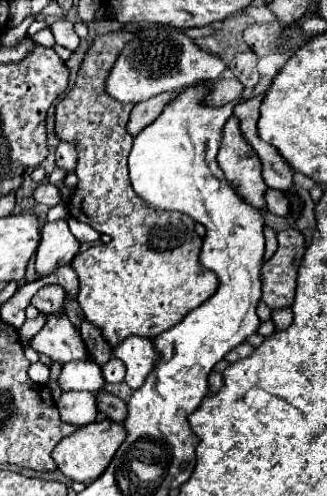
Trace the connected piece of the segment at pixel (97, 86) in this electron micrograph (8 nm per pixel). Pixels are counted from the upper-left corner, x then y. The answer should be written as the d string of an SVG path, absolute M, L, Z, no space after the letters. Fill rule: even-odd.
M124 30L98 36L80 66L76 86L56 106L56 134L60 140L72 142L78 150L78 164L74 170L74 174L78 176L78 186L66 202L68 214L80 222L90 220L94 230L98 230L100 234L108 234L111 238L107 244L86 248L72 260L72 268L80 278L78 304L84 316L102 330L110 346L116 346L122 338L128 336L156 338L164 330L172 328L178 320L182 320L186 312L206 302L218 288L216 274L200 264L200 250L204 240L194 230L194 218L180 212L150 208L130 186L126 158L132 150L134 136L126 132L126 122L134 104L122 104L116 98L112 98L106 92L106 78L110 74L110 68L122 54L124 46L132 38L134 34Z

